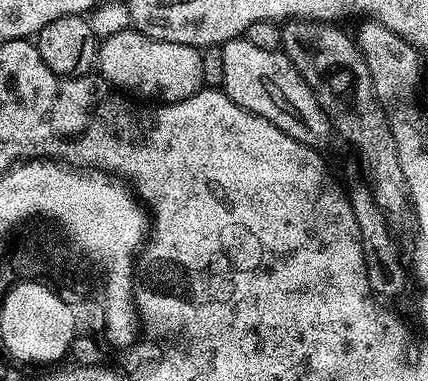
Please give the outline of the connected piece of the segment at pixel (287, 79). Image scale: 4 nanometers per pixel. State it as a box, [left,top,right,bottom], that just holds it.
[222,38,333,150]

